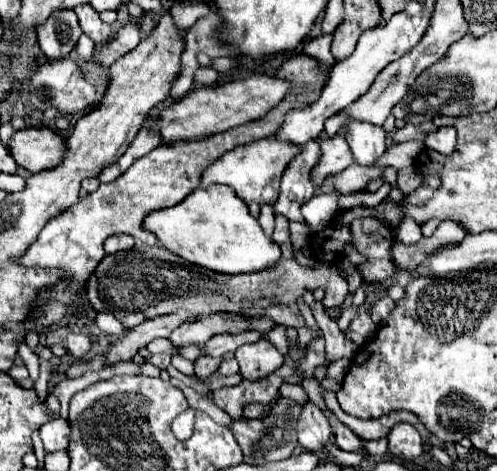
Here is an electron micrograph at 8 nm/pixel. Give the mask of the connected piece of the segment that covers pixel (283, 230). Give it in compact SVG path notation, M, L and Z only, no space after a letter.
M281 214L275 216L275 230L273 230L273 240L277 240L277 244L283 250L283 256L293 256L293 246L289 240L289 220Z

